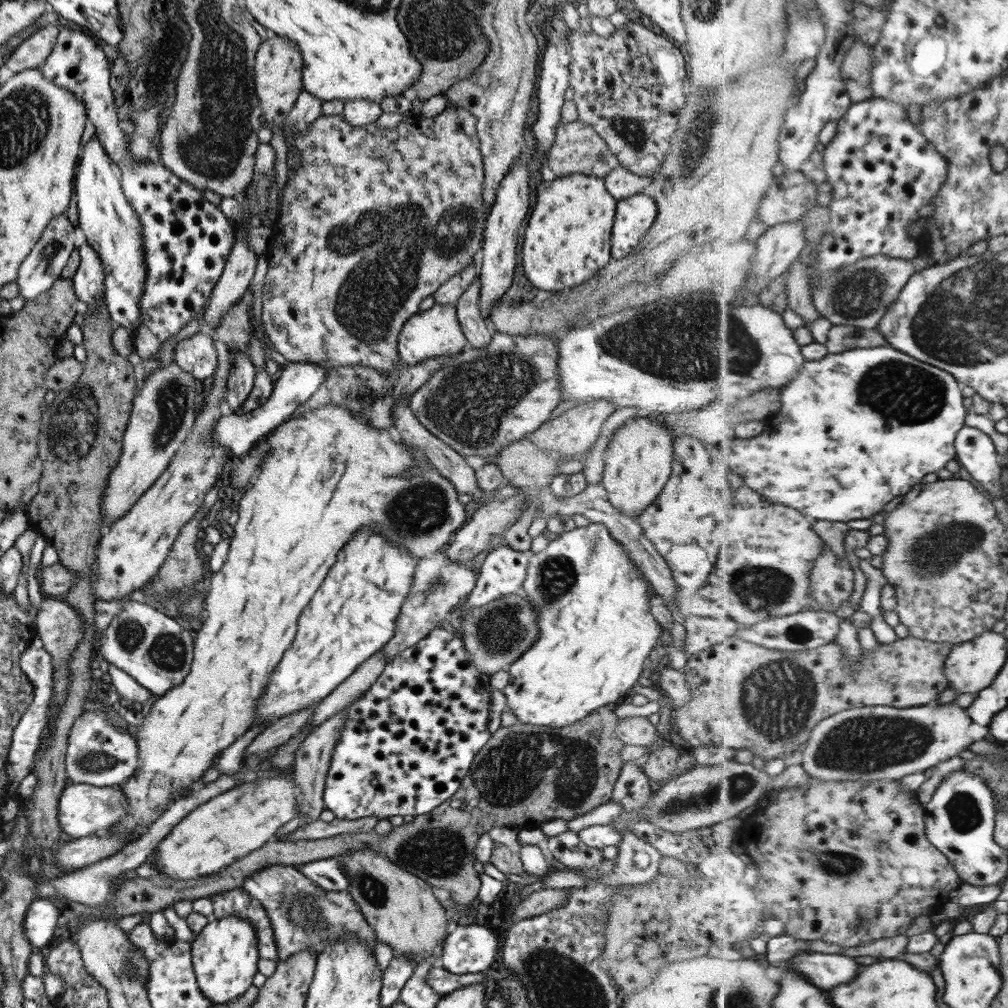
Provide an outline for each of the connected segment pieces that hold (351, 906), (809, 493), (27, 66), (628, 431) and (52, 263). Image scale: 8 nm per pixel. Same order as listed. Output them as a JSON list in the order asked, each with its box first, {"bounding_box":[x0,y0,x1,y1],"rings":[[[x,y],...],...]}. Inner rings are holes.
[{"bounding_box":[242,865,377,962],"rings":[[[271,865],[256,870],[243,881],[242,887],[264,908],[271,925],[273,938],[278,950],[275,962],[284,961],[311,945],[317,954],[332,939],[349,935],[365,943],[374,954],[377,943],[374,932],[365,922],[347,890],[323,890],[315,886],[298,871],[297,866]]]},{"bounding_box":[713,345,968,522],"rings":[[[890,345],[885,348],[883,346],[881,348],[855,348],[847,352],[829,353],[821,360],[807,361],[800,370],[799,376],[783,387],[781,395],[783,408],[775,418],[768,419],[766,429],[759,436],[750,439],[740,439],[735,436],[730,441],[716,442],[713,449],[716,452],[721,451],[721,458],[729,458],[728,462],[721,462],[720,465],[726,467],[729,464],[734,477],[740,483],[755,489],[755,492],[771,501],[799,509],[799,512],[812,520],[849,522],[872,519],[875,514],[882,512],[892,500],[911,492],[912,488],[921,483],[927,474],[939,472],[947,466],[947,462],[957,460],[958,432],[965,427],[965,416],[968,413],[968,401],[963,395],[962,387],[963,384],[955,378],[955,375],[945,369],[917,360],[914,356],[909,356]]]},{"bounding_box":[5,22,58,73],"rings":[[[41,22],[40,28],[13,50],[5,68],[12,73],[39,68],[51,53],[57,33],[58,27]]]},{"bounding_box":[600,413,674,520],"rings":[[[638,413],[613,430],[604,450],[604,467],[600,483],[613,508],[636,520],[644,508],[661,492],[670,475],[674,436],[657,419]]]},{"bounding_box":[15,213,75,301],"rings":[[[65,213],[54,216],[50,223],[43,229],[37,242],[30,248],[29,254],[23,258],[17,267],[15,284],[18,294],[23,300],[31,301],[38,294],[45,292],[60,276],[61,269],[65,266],[69,253],[73,247],[73,230],[75,226],[69,223]]]}]

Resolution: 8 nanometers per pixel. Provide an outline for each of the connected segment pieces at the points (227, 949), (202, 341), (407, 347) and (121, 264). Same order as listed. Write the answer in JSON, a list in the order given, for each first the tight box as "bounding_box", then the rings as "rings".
[{"bounding_box":[190,917,257,1006],"rings":[[[239,917],[209,918],[208,923],[196,934],[190,943],[190,961],[201,996],[209,1004],[217,1006],[235,1001],[251,986],[251,978],[257,972],[257,939],[254,928],[247,919]]]},{"bounding_box":[174,331,217,384],"rings":[[[200,331],[174,346],[174,363],[204,384],[212,376],[217,364],[216,352],[209,332]]]},{"bounding_box":[396,303,468,364],"rings":[[[434,303],[429,310],[418,310],[416,314],[407,318],[397,337],[396,351],[400,360],[405,364],[417,364],[437,356],[454,357],[456,353],[468,347],[455,318],[455,312],[455,305]]]},{"bounding_box":[72,135,146,329],"rings":[[[95,135],[82,146],[77,159],[72,190],[75,194],[77,227],[99,257],[104,274],[102,298],[105,308],[114,326],[137,329],[140,315],[138,302],[143,294],[146,273],[140,220],[124,197],[119,180],[111,172],[105,150]]]}]

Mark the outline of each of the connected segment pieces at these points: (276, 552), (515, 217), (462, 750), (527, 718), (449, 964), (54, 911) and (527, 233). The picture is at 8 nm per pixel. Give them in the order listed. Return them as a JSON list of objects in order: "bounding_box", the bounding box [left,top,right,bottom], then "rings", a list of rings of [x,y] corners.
[{"bounding_box":[102,405,466,844],"rings":[[[323,405],[313,411],[304,412],[300,417],[285,419],[270,431],[262,439],[262,442],[266,443],[266,446],[268,446],[266,450],[268,451],[259,470],[251,477],[249,486],[238,501],[236,512],[239,519],[233,527],[233,536],[229,538],[225,563],[215,574],[211,575],[206,596],[203,598],[205,620],[195,634],[189,672],[183,678],[181,684],[156,697],[149,713],[141,719],[137,728],[133,728],[140,768],[127,782],[119,784],[122,790],[121,794],[123,794],[124,807],[128,812],[125,812],[123,818],[120,818],[115,824],[102,832],[105,835],[123,835],[126,844],[143,834],[166,807],[175,802],[179,790],[185,790],[186,786],[199,784],[201,773],[212,767],[212,760],[220,755],[220,752],[228,744],[231,744],[238,736],[251,728],[254,723],[255,707],[257,707],[256,700],[259,695],[262,695],[267,681],[270,680],[271,671],[274,671],[281,660],[281,656],[289,648],[295,636],[296,620],[299,614],[306,607],[313,594],[321,587],[325,575],[335,563],[339,549],[345,546],[347,540],[353,537],[355,531],[359,531],[363,527],[373,527],[381,537],[387,538],[387,543],[393,543],[393,545],[399,545],[399,547],[407,549],[407,553],[411,553],[411,557],[419,560],[444,548],[448,544],[451,532],[456,532],[463,525],[463,522],[466,522],[463,504],[459,503],[457,499],[458,492],[446,478],[443,478],[437,471],[425,471],[420,475],[413,475],[411,478],[402,477],[402,472],[414,468],[414,458],[408,448],[401,444],[401,440],[397,439],[391,430],[379,430],[372,427],[363,415],[356,414],[355,411],[348,411],[345,407]]]},{"bounding_box":[476,160,527,319],"rings":[[[518,160],[514,166],[509,168],[509,173],[503,177],[499,187],[496,190],[493,206],[489,208],[488,215],[486,216],[485,228],[483,229],[483,240],[481,246],[481,253],[477,256],[477,269],[479,270],[476,274],[476,278],[479,281],[479,296],[478,296],[478,307],[479,315],[482,319],[487,318],[489,312],[491,312],[492,306],[499,298],[501,298],[508,287],[511,286],[511,278],[513,278],[513,270],[515,270],[515,248],[517,248],[517,228],[521,226],[525,214],[527,214],[527,172],[525,172],[525,166]]]},{"bounding_box":[322,627,490,820],"rings":[[[435,627],[418,640],[415,645],[403,652],[399,652],[395,658],[391,658],[385,664],[383,672],[375,679],[375,682],[348,706],[346,717],[340,726],[337,742],[332,746],[328,762],[327,774],[324,780],[322,803],[324,808],[331,810],[335,819],[355,820],[364,816],[376,816],[379,819],[387,819],[389,816],[419,816],[427,814],[439,804],[449,801],[457,792],[463,776],[469,774],[471,761],[475,753],[487,742],[490,737],[487,729],[489,710],[489,684],[467,660],[467,652],[463,650],[464,644],[461,638],[442,627]]]},{"bounding_box":[502,523,687,728],"rings":[[[598,523],[567,530],[550,540],[541,552],[531,555],[520,591],[536,612],[538,635],[531,648],[507,668],[510,679],[502,688],[507,711],[516,716],[517,722],[561,728],[572,725],[599,707],[615,706],[627,700],[630,688],[656,647],[666,651],[669,667],[675,671],[684,668],[687,657],[683,650],[659,640],[662,627],[648,611],[647,582],[623,548],[607,534],[605,526]]]},{"bounding_box":[438,925,497,975],"rings":[[[457,925],[446,934],[439,948],[438,964],[454,975],[483,973],[497,952],[497,941],[482,925]]]},{"bounding_box":[22,898,58,951],"rings":[[[37,898],[29,905],[22,927],[34,950],[44,951],[52,944],[58,913],[58,909],[49,899]]]},{"bounding_box":[521,174,616,292],"rings":[[[581,174],[541,182],[535,206],[529,214],[521,242],[521,264],[530,284],[538,290],[556,292],[571,290],[589,280],[609,262],[610,230],[614,221],[616,200],[606,191],[603,179]]]}]

